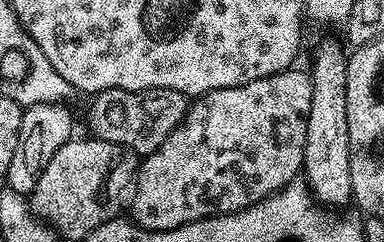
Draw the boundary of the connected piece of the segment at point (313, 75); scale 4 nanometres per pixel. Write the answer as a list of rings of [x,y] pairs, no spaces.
[[[331,41],[311,61],[309,76],[313,99],[309,107],[302,176],[311,196],[323,207],[343,205],[352,200],[351,164],[349,163],[349,115],[345,107],[348,54]]]

